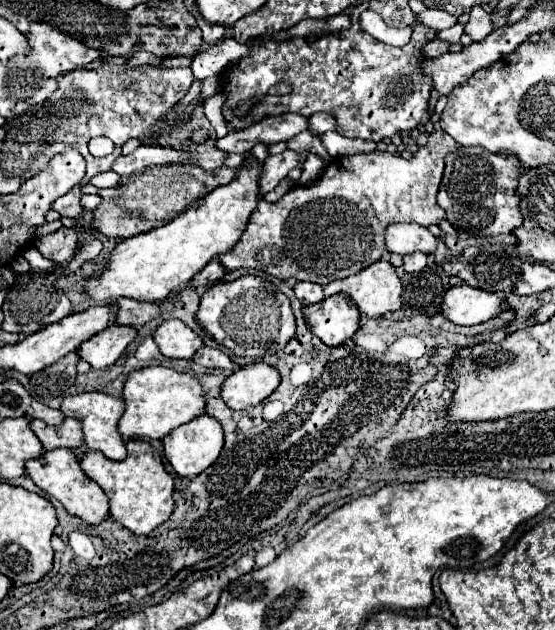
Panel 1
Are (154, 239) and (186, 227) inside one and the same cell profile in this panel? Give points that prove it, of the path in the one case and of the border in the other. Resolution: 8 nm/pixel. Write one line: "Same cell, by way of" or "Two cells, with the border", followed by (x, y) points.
Same cell, by way of (169, 241)

